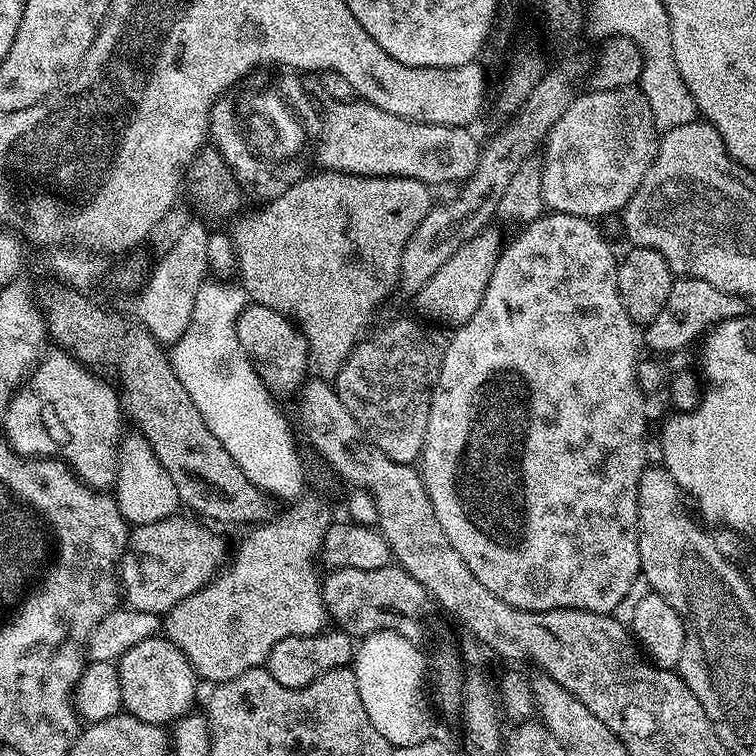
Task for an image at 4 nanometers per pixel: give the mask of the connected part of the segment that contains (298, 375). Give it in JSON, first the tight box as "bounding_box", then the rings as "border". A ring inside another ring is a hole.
{"bounding_box":[236,303,309,393],"border":[[[249,303],[236,319],[236,337],[245,356],[255,364],[256,372],[269,393],[293,393],[309,375],[308,341],[304,339],[304,333],[287,316],[278,314],[278,310]]]}

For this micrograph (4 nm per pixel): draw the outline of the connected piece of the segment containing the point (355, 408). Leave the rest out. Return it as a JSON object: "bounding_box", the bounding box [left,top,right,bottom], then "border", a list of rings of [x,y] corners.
{"bounding_box":[334,318,446,465],"border":[[[420,318],[414,320],[392,320],[384,324],[372,337],[361,339],[353,348],[347,360],[335,369],[334,387],[342,406],[350,410],[350,418],[362,426],[368,441],[386,458],[399,464],[415,465],[420,459],[420,451],[424,448],[426,438],[426,422],[430,414],[432,390],[436,387],[436,379],[442,366],[446,336],[439,327]]]}

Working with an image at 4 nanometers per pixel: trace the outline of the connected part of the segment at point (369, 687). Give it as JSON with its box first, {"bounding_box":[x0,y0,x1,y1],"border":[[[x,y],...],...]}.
{"bounding_box":[352,631,433,749],"border":[[[376,631],[363,637],[353,653],[352,669],[359,697],[375,730],[395,749],[414,746],[433,737],[428,706],[428,662],[420,647],[396,631]]]}

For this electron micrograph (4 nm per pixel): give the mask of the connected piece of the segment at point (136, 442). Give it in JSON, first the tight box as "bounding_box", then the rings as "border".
{"bounding_box":[114,431,181,526],"border":[[[129,431],[130,434],[121,435],[118,450],[118,474],[114,485],[116,505],[122,519],[129,526],[153,524],[173,515],[181,507],[178,490],[174,490],[174,481],[170,474],[162,470],[154,450],[150,450],[150,442],[141,432]]]}

